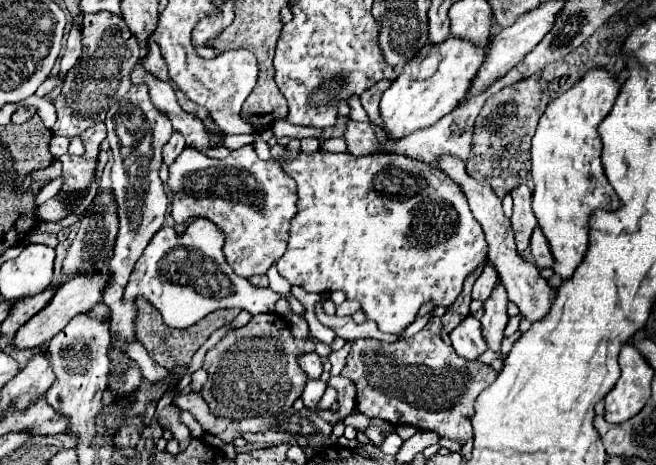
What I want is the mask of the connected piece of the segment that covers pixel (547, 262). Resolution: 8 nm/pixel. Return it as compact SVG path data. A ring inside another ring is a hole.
M536 226L534 232L532 232L530 248L532 248L532 256L534 256L536 266L540 266L540 268L550 268L550 266L554 264L554 258L552 258L550 246L548 246L548 240L546 240L546 236L542 234L542 230L540 230L538 226Z

